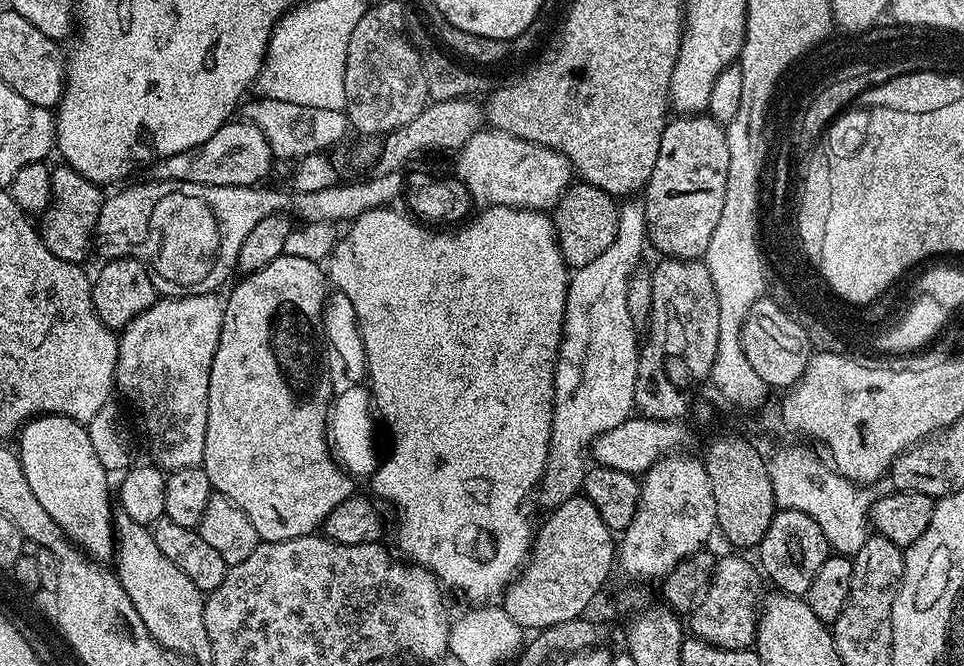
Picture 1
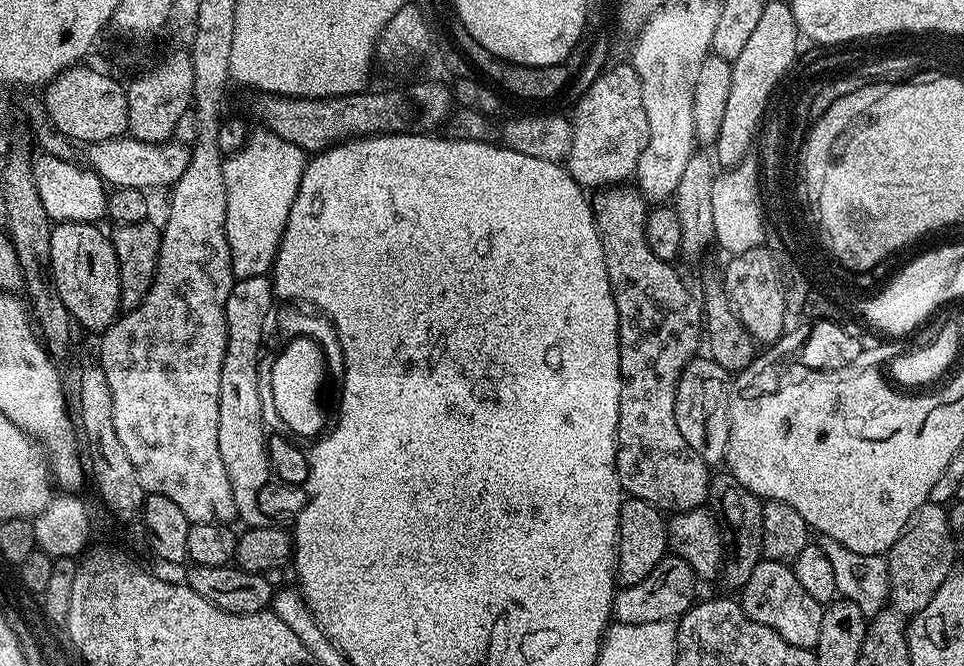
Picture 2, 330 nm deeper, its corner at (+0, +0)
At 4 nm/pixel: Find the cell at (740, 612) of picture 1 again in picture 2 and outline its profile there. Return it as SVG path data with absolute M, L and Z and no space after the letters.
M761 558L758 566L754 566L750 573L750 578L746 578L743 588L739 589L738 603L744 608L749 620L762 622L762 626L770 626L770 630L786 638L790 646L815 649L818 634L822 630L825 605L806 594L802 582L798 582L785 561Z

